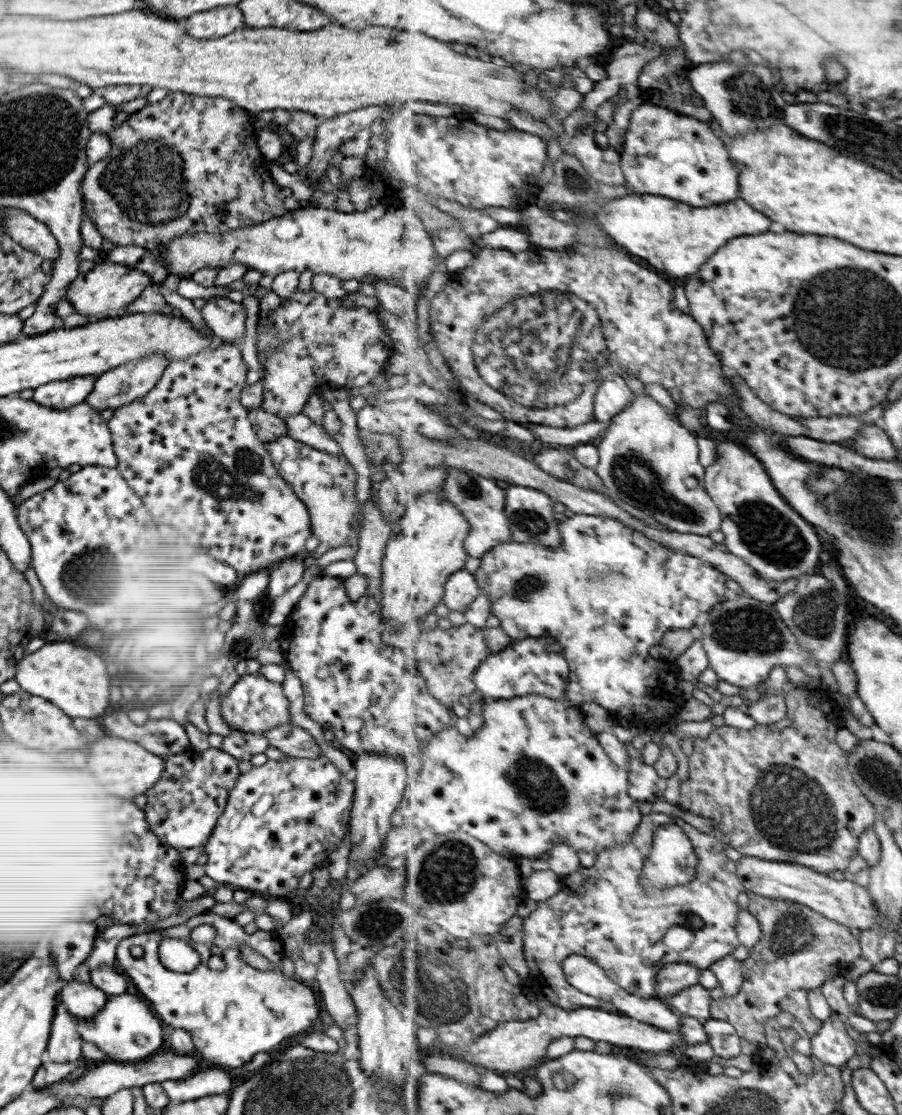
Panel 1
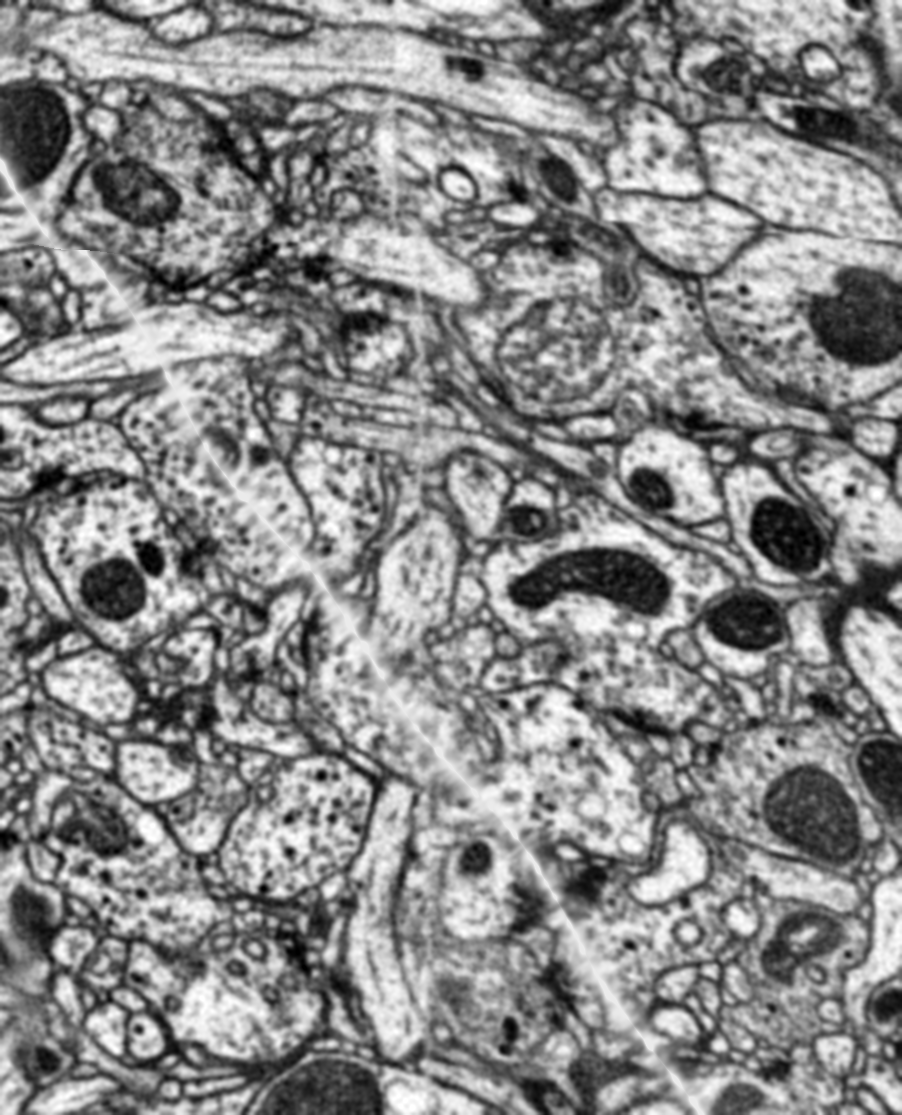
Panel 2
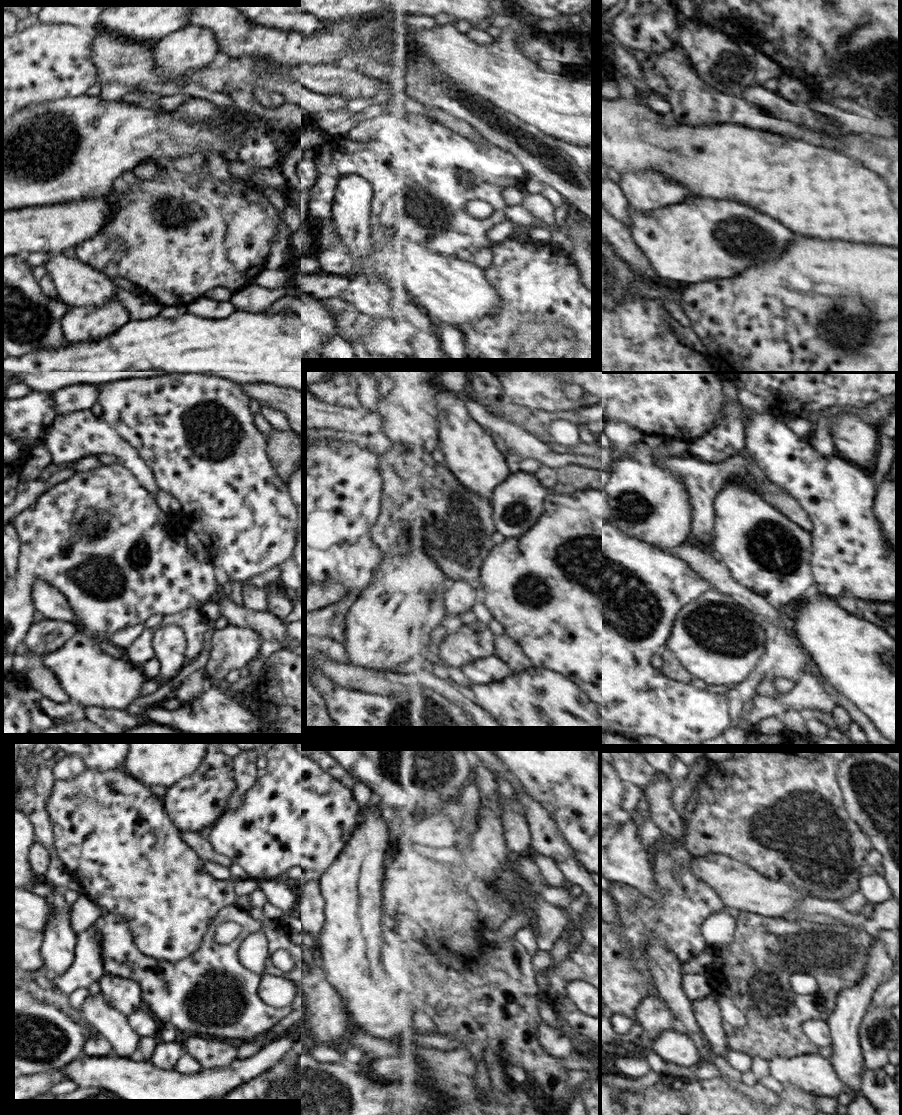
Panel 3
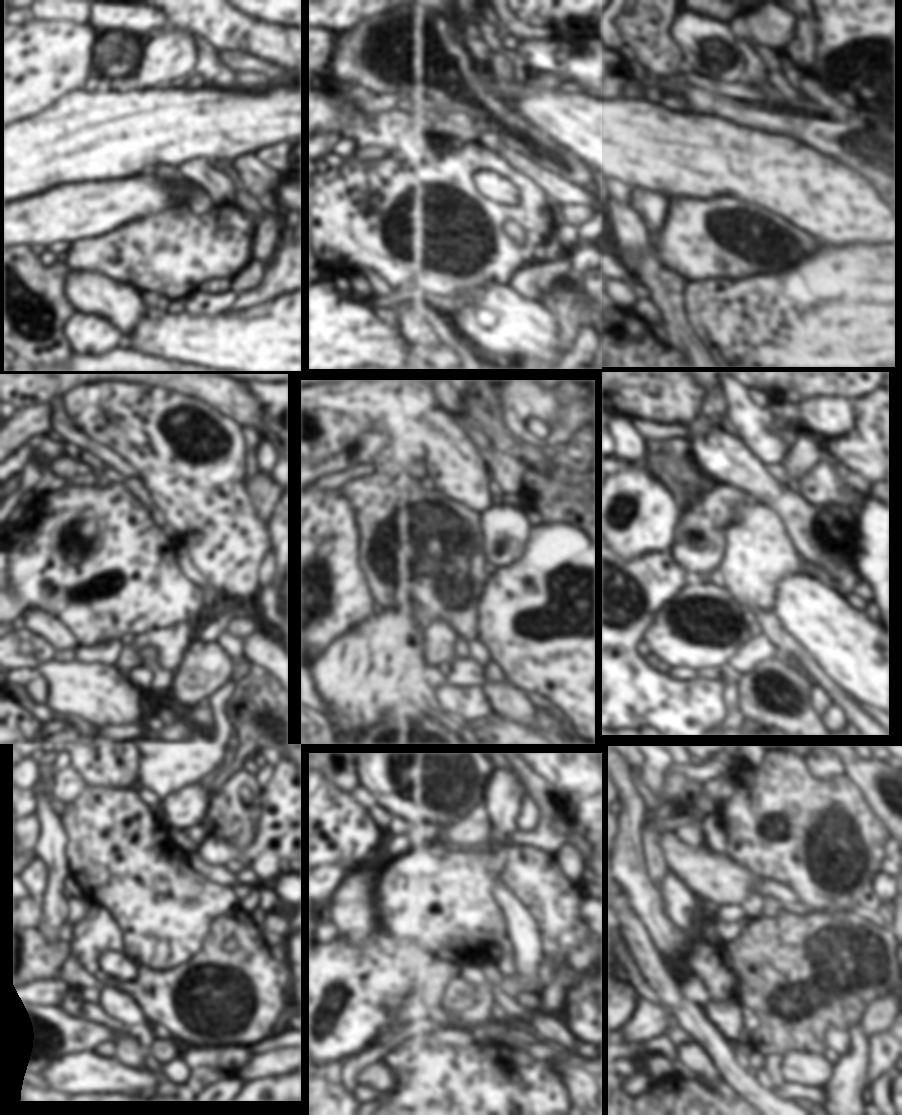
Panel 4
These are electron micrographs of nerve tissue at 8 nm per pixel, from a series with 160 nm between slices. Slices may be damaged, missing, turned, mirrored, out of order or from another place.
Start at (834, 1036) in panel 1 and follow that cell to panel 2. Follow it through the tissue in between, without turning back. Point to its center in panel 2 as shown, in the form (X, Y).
(836, 1052)

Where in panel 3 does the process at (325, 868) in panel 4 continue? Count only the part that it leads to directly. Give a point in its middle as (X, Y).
(311, 905)

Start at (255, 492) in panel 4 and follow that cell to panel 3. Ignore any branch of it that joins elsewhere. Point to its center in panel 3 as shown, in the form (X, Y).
(284, 449)

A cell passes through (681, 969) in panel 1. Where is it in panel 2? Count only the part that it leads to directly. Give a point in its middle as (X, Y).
(674, 986)

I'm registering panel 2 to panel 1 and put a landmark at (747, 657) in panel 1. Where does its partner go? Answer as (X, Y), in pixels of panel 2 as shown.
(756, 651)

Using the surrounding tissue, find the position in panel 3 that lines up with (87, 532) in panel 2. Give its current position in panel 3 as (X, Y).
(74, 517)

